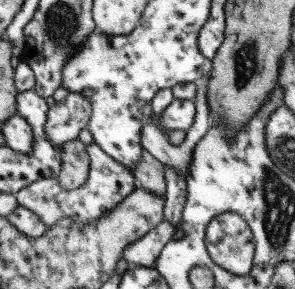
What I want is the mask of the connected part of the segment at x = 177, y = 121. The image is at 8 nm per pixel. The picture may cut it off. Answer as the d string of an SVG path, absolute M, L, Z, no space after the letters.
M173 98L165 110L161 110L159 118L151 115L151 121L163 131L187 131L194 120L195 107L192 100Z

